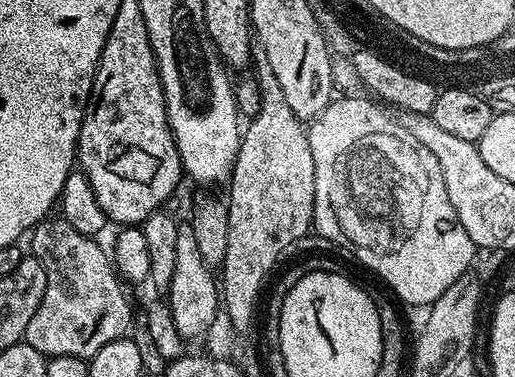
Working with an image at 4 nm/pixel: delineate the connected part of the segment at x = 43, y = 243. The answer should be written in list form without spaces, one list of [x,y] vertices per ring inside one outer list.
[[[47,217],[34,226],[29,239],[30,247],[34,250],[31,251],[33,258],[40,260],[44,265],[44,273],[48,273],[48,289],[44,289],[44,301],[40,301],[40,309],[36,309],[36,317],[28,321],[26,330],[24,341],[32,345],[32,349],[47,357],[80,357],[88,361],[100,353],[108,341],[121,339],[131,330],[132,303],[127,288],[114,270],[113,258],[108,254],[107,248],[105,251],[98,244],[97,238],[78,233],[64,218]]]

